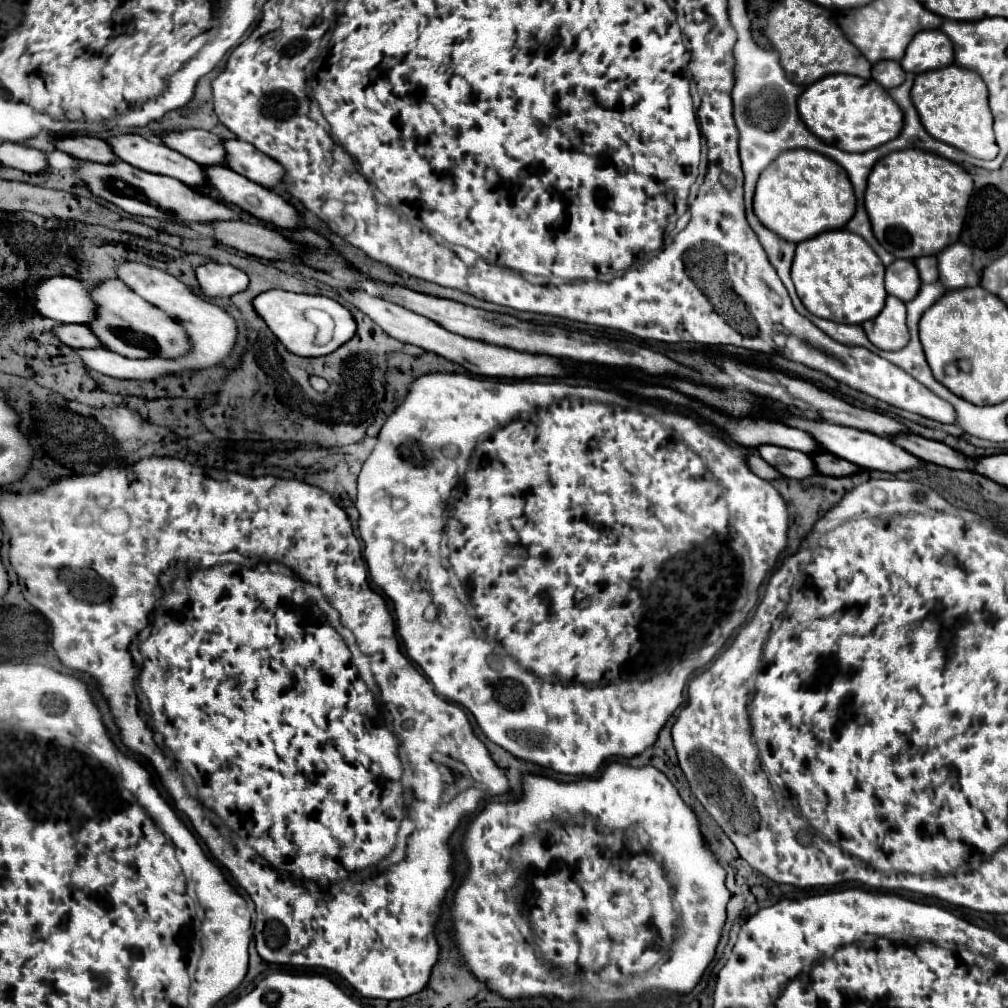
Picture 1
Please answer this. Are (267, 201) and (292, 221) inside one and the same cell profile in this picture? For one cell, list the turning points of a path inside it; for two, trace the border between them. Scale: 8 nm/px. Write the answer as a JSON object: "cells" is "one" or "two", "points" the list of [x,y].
{"cells":"one","points":[[280,208]]}

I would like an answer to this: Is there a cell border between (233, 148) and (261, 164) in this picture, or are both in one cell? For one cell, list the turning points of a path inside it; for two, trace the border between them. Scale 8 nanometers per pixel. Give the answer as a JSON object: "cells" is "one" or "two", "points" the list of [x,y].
{"cells":"one","points":[[247,160]]}

